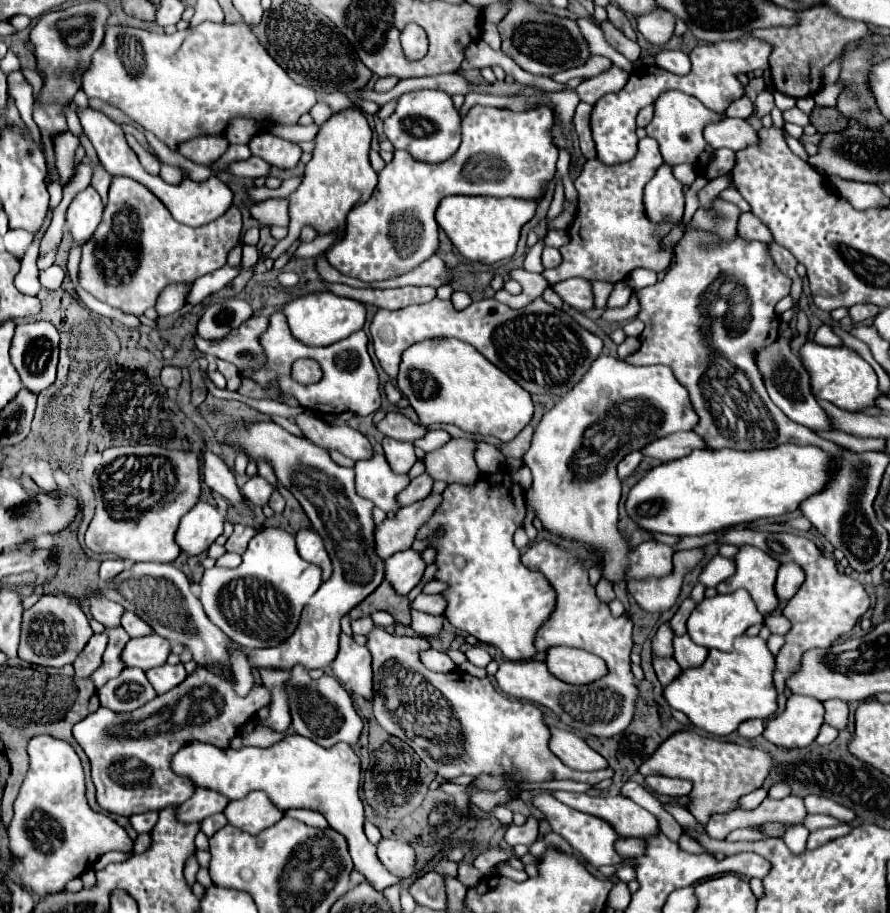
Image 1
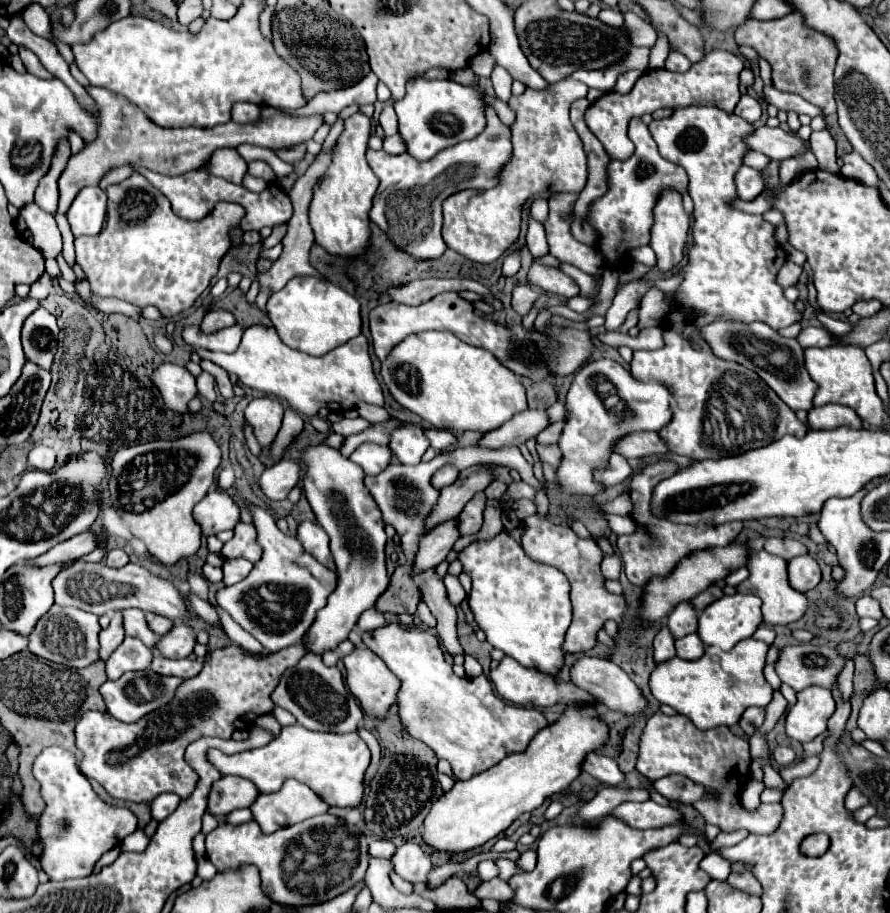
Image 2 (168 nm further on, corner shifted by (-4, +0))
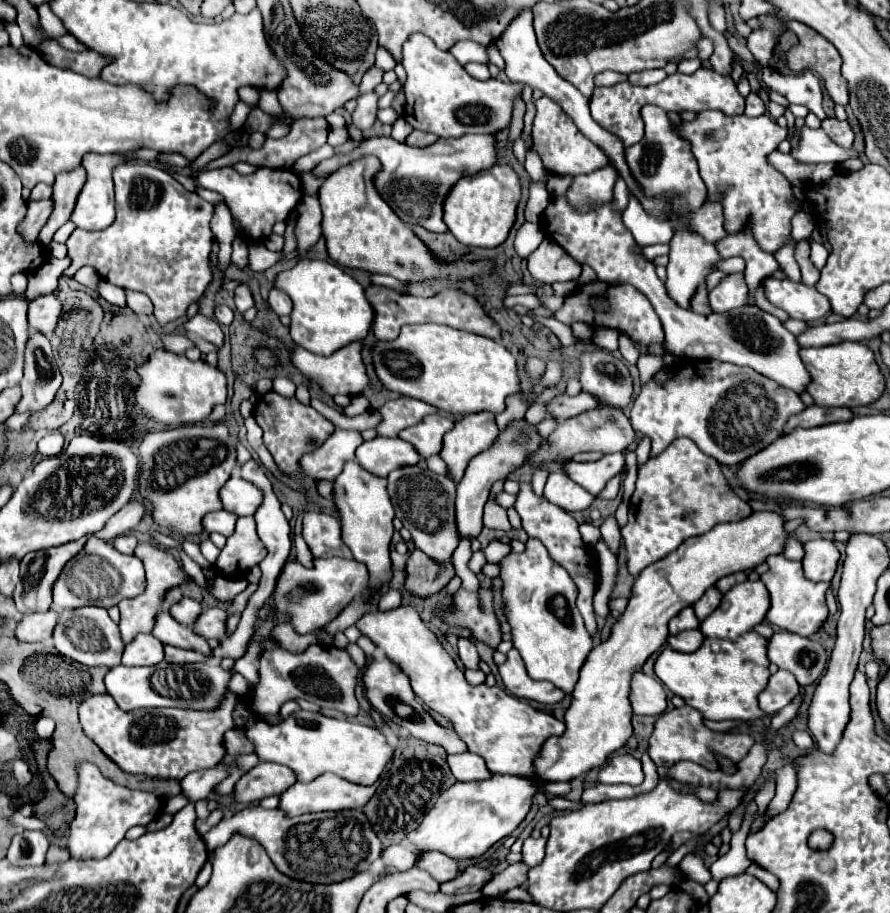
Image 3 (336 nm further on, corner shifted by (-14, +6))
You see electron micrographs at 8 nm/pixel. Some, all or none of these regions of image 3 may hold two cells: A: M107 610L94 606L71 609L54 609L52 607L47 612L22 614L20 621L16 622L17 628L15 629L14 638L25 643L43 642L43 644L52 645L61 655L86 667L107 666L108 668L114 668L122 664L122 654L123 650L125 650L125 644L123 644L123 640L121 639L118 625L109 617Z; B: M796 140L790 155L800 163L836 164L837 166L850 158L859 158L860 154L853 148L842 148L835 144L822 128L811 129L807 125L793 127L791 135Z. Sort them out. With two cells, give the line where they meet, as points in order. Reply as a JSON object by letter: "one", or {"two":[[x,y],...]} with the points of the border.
{"A":{"two":[[57,609],[58,617],[52,630],[51,644]]},"B":"one"}

